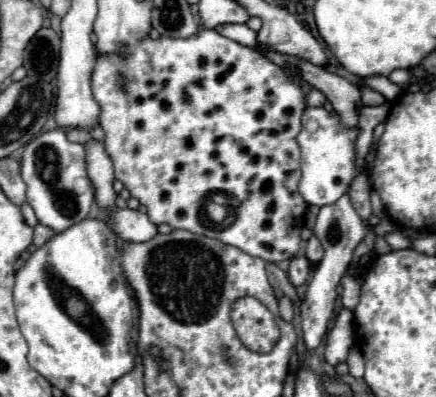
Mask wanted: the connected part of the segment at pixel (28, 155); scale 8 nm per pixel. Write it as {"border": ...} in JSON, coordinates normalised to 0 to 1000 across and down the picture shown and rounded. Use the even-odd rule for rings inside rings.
{"border":[[[144,322],[94,332],[53,373],[48,448],[62,463],[62,514],[76,524],[76,534],[94,564],[122,574],[126,584],[144,584],[158,569],[181,564],[186,554],[200,549],[204,524],[213,514],[213,469],[200,448],[195,368],[163,358]],[[103,373],[122,373],[131,388],[131,443],[117,453],[117,463],[94,448],[94,428],[108,413],[103,408]]]}

